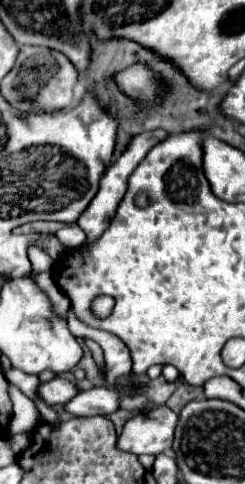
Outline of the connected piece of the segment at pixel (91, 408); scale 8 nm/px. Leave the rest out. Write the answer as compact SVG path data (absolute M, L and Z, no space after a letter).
M90 388L72 398L64 408L76 416L108 416L120 410L120 392L112 388Z

